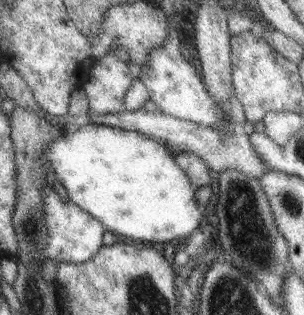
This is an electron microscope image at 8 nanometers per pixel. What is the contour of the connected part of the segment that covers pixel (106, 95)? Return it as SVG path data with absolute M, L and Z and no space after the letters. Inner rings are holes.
M107 53L89 68L87 81L81 85L89 98L88 113L105 115L126 109L123 98L135 80L130 65L131 62Z

